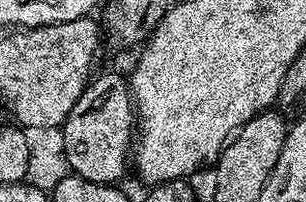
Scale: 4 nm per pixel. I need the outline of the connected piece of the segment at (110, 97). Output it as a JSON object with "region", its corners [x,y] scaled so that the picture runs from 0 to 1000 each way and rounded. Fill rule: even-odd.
{"region":[[[350,356],[340,376],[320,376],[314,371],[284,421],[199,629],[209,673],[212,782],[222,787],[222,822],[242,866],[320,911],[376,911],[412,861],[415,832],[422,851],[422,757],[435,733],[435,658],[448,634],[448,579],[418,381],[386,376],[376,356]]]}

